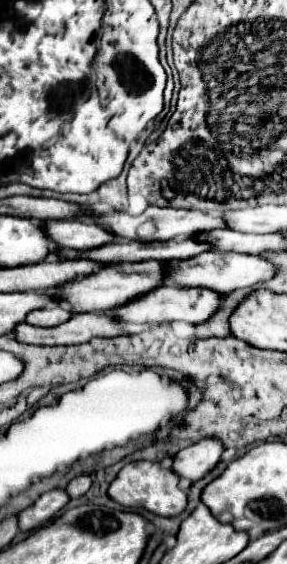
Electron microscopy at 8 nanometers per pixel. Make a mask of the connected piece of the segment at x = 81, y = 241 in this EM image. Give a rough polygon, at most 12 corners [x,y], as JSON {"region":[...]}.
{"region":[[80,220],[46,222],[62,248],[86,252],[116,240],[106,226]]}

